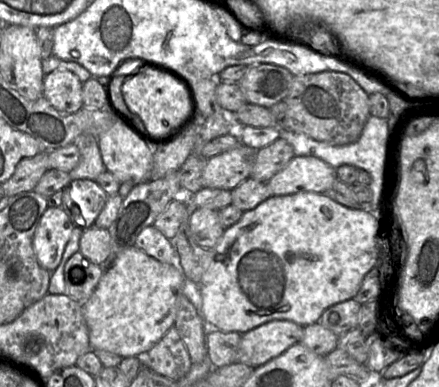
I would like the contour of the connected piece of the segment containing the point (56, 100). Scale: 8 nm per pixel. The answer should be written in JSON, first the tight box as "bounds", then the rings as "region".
{"bounds":[43,70,84,114],"region":[[[54,70],[44,77],[43,96],[63,114],[74,114],[84,107],[83,83],[71,71]]]}

